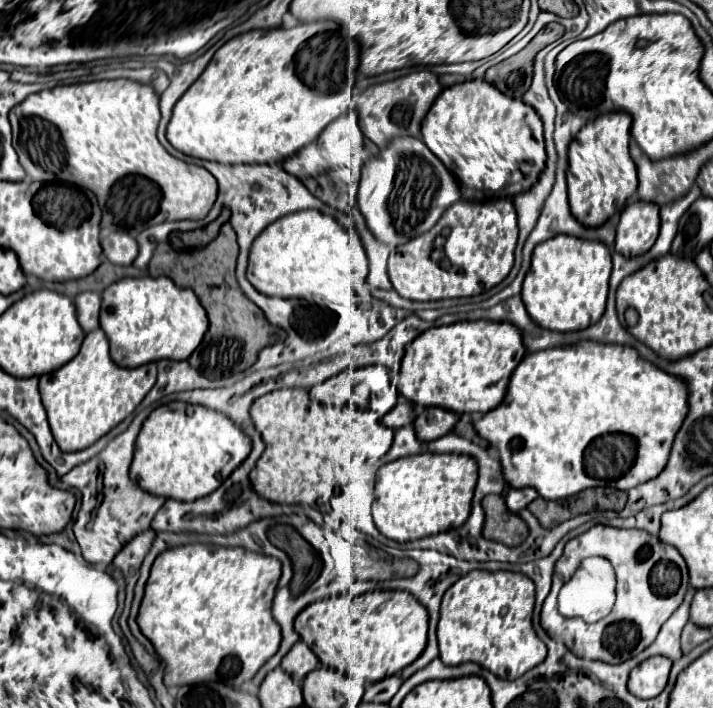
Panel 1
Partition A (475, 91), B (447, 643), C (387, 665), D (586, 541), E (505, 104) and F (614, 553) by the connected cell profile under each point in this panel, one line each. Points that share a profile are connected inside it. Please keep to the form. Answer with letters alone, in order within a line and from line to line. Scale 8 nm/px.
A E
B
C
D F

